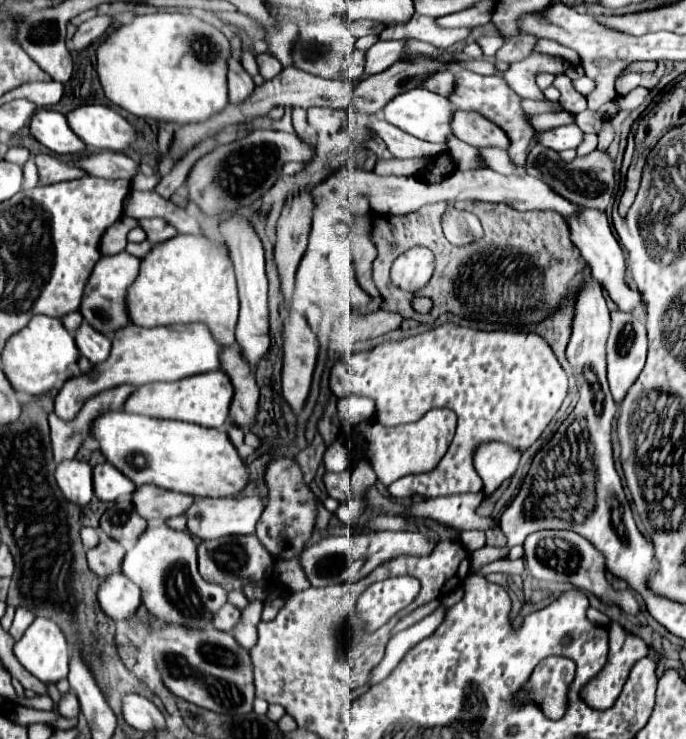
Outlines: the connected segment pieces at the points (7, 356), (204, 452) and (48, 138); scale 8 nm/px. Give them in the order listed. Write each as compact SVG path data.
M35 316L23 330L19 330L7 340L7 346L3 348L1 354L1 364L15 392L39 396L49 392L57 382L65 382L69 378L67 366L75 364L77 358L79 358L77 344L73 336L63 328L59 318Z
M105 412L93 422L93 438L99 440L101 452L105 454L107 462L119 468L135 486L141 484L155 484L159 488L189 494L195 498L221 498L221 496L235 496L239 494L249 482L249 470L241 456L237 454L235 446L231 444L229 436L215 428L205 428L199 424L179 422L179 420L155 420L143 414L127 414L119 412Z
M37 110L31 116L29 124L31 136L57 154L79 154L85 150L85 144L73 134L63 114L55 110Z

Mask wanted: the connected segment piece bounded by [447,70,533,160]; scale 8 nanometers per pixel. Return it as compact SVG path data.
M459 70L459 72L455 72L455 90L453 90L453 94L447 96L447 100L451 102L453 108L475 110L475 112L483 114L485 118L489 118L491 122L495 122L507 134L507 138L511 142L511 148L507 152L513 156L513 160L525 154L533 128L527 122L523 108L519 106L521 98L509 88L509 84L501 76L481 76L481 74L469 72L469 70Z

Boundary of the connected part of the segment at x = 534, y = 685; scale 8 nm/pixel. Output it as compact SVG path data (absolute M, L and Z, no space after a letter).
M545 658L531 674L527 686L517 694L519 704L533 700L551 720L559 720L567 708L567 690L575 676L575 662L569 658Z

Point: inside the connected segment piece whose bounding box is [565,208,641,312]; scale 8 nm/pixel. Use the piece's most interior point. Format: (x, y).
(591, 232)

